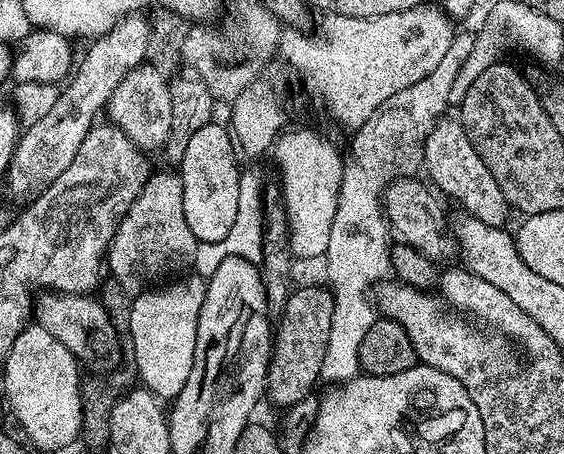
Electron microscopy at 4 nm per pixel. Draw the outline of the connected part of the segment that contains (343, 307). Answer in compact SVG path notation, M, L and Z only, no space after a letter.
M458 30L451 46L437 68L418 83L406 87L385 99L377 109L371 113L369 119L354 130L351 147L347 149L344 160L344 173L340 181L340 195L336 203L335 216L331 221L330 238L327 239L327 251L323 255L323 262L327 267L329 290L333 295L334 309L327 338L327 347L323 355L321 375L329 383L344 383L353 380L360 372L358 363L359 345L363 336L372 323L377 320L377 309L374 300L365 293L371 286L376 286L384 280L391 271L390 248L391 227L385 217L382 197L385 188L399 177L416 176L424 164L426 137L430 134L437 120L448 110L446 109L453 87L459 81L459 70L467 61L468 55L474 50L476 34L471 30Z

